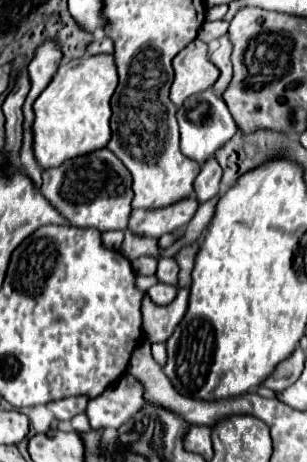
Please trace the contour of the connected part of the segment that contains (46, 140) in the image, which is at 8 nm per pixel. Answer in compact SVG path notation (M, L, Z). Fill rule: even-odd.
M83 56L61 64L49 86L33 104L33 154L43 170L61 166L65 160L91 154L107 146L111 138L109 100L117 88L113 56Z

